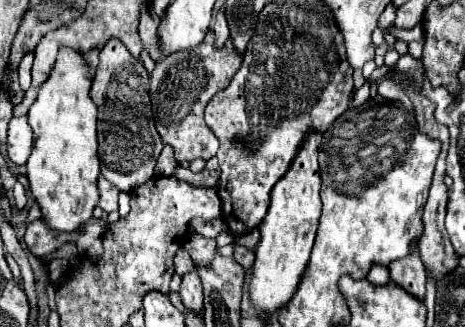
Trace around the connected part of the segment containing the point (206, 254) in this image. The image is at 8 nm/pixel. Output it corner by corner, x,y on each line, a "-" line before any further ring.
190,234
190,238
186,238
184,248
188,250
188,254
192,256
192,262
196,266
208,266
214,260
214,252
216,252
216,240
208,240
200,234

